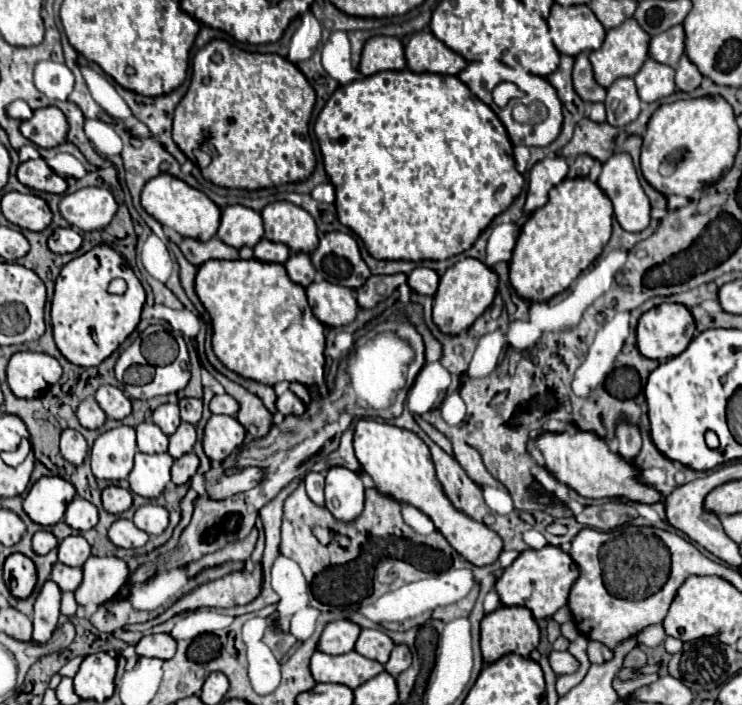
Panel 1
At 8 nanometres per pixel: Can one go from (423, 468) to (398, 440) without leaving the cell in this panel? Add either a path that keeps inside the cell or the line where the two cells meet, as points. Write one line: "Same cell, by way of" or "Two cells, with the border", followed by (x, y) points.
Same cell, by way of (408, 469)

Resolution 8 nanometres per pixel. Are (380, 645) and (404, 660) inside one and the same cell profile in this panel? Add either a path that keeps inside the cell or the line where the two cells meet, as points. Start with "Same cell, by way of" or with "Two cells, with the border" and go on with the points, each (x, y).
Two cells, with the border (384, 665), (386, 662), (388, 662), (389, 655), (392, 653), (392, 650), (394, 649), (395, 645)

